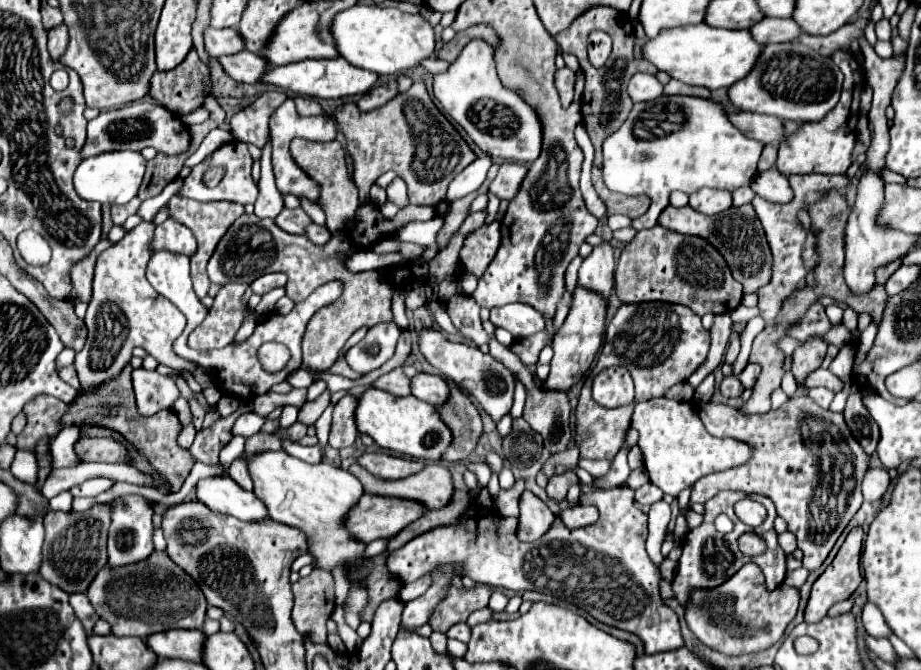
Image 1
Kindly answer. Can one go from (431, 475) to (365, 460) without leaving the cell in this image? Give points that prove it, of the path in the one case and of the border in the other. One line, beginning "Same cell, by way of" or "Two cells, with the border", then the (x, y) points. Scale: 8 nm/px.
Two cells, with the border (356, 461), (370, 474), (386, 480), (399, 480), (407, 478), (409, 475), (417, 474), (420, 470), (424, 469), (427, 463)

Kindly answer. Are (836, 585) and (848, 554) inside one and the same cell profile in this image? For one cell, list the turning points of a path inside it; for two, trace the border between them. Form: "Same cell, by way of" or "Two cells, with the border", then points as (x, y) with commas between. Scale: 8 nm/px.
Same cell, by way of (843, 570)

